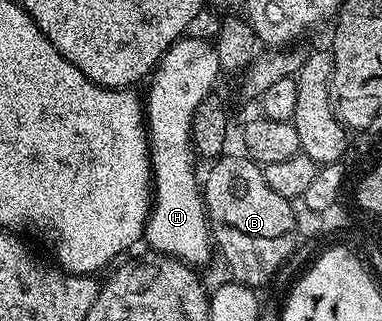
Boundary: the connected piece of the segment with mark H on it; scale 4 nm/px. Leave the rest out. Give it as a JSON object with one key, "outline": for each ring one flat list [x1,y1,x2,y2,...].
{"outline":[[185,36,160,58,160,63,150,75,150,81,147,83,148,98,146,94,146,101,143,103,154,179,152,208,148,212,148,223,144,226,143,241,149,242,156,249,153,251,157,255,177,258,179,262,186,262,193,268,200,268,200,265,214,254,214,243,208,225,208,210,204,207,202,182,198,174,196,178,198,158,192,148,192,121,198,104,202,104,207,94,213,93,215,86,212,85,221,74,215,45,211,41,203,42,200,38]]}

